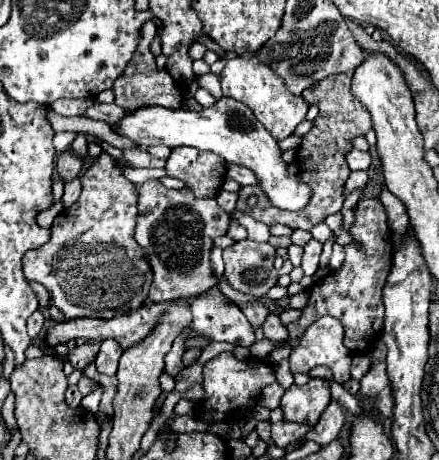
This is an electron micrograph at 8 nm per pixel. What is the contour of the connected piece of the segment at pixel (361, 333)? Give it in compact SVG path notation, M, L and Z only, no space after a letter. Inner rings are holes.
M377 197L359 199L355 209L355 221L349 229L353 241L349 245L343 245L345 261L339 269L333 269L327 273L319 283L313 283L309 289L309 301L301 309L301 317L287 325L289 337L287 341L269 341L261 339L251 345L251 357L265 359L275 347L289 345L293 339L297 339L303 329L307 329L313 321L317 321L323 315L331 315L341 321L345 329L345 347L355 353L363 355L369 353L375 341L381 335L383 329L383 301L381 301L381 289L385 285L385 277L391 267L391 253L393 253L393 241L391 241L391 229L387 225L387 215Z

